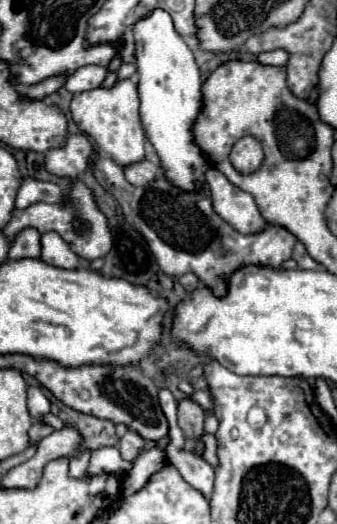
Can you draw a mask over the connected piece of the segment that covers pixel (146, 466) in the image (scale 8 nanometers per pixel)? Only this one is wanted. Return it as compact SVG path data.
M161 450L141 452L133 464L133 470L127 472L125 478L128 482L131 481L133 492L137 492L137 488L143 488L145 480L149 480L149 476L153 472L157 472L157 468L161 468L161 464L165 464L165 452L161 452Z

